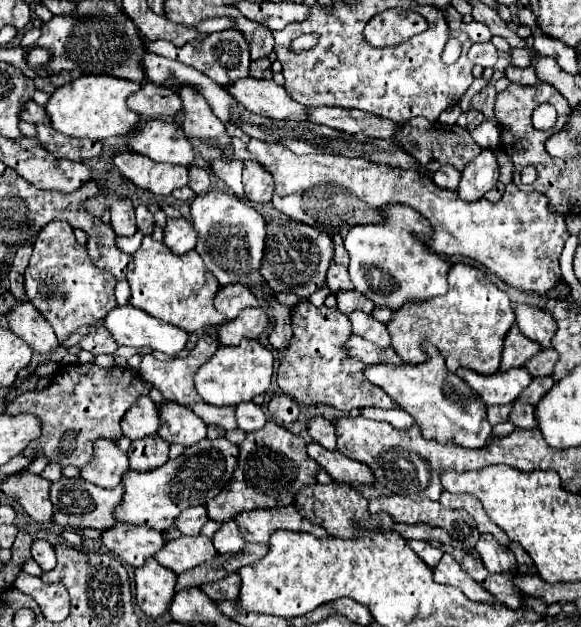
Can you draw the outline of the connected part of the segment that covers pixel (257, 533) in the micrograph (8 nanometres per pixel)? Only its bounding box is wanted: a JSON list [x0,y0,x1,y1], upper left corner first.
[234,506,330,544]

